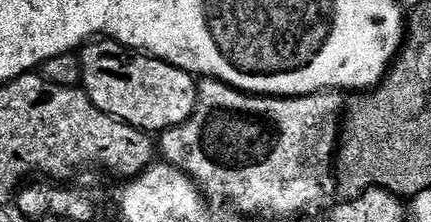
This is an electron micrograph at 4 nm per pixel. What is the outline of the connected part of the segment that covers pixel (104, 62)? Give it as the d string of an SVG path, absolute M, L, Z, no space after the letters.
M95 40L84 45L78 60L82 70L82 90L101 112L117 122L138 130L162 132L185 124L185 120L193 116L197 82L186 70L110 40Z

